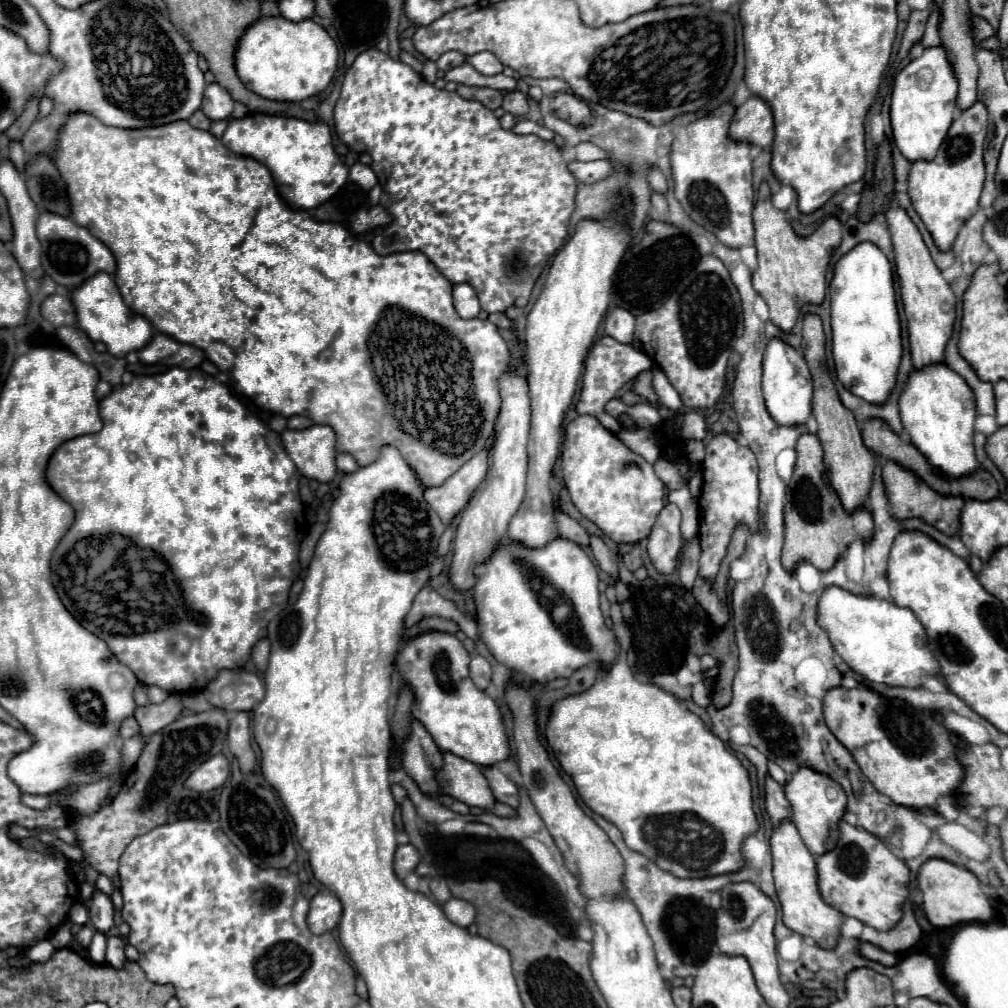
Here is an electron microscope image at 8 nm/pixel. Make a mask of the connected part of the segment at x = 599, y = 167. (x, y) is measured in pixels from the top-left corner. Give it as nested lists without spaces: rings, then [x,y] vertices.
[[[573,160],[573,162],[569,162],[569,168],[571,168],[571,174],[575,176],[575,180],[583,182],[583,184],[595,184],[613,174],[613,164],[609,164],[607,160],[595,160],[595,162]]]

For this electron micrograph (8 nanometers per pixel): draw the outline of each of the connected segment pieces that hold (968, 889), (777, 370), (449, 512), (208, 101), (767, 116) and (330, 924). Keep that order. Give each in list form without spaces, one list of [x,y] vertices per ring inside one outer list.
[[[933,858],[921,866],[919,872],[919,890],[923,892],[923,910],[933,926],[949,928],[955,924],[969,922],[987,922],[993,916],[993,908],[985,892],[981,890],[981,882],[973,872],[963,866],[957,866],[947,860]]]
[[[779,338],[767,342],[763,356],[763,398],[769,416],[781,426],[799,426],[807,424],[811,418],[811,400],[813,400],[813,382],[807,368],[807,362],[801,352],[787,346]]]
[[[483,448],[483,452],[477,452],[443,486],[425,488],[423,498],[439,514],[443,524],[451,524],[457,512],[469,502],[475,488],[483,482],[483,476],[487,474],[487,458],[489,450]]]
[[[217,82],[209,84],[205,88],[205,98],[203,98],[203,114],[209,120],[227,120],[233,112],[233,98],[225,88],[221,88]]]
[[[751,96],[745,104],[735,110],[735,116],[729,126],[731,140],[755,144],[761,148],[769,148],[773,144],[773,114],[769,106],[761,100]]]
[[[315,894],[311,898],[311,908],[307,914],[307,924],[313,934],[331,932],[341,920],[341,902],[335,894]]]

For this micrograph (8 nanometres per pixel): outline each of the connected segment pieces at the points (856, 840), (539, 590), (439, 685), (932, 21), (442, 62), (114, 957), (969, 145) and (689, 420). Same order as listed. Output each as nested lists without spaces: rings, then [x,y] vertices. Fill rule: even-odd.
[[[841,822],[837,848],[817,858],[819,890],[823,900],[875,930],[891,930],[903,916],[903,904],[909,896],[909,868],[877,836],[859,826]]]
[[[505,536],[503,542],[501,542],[501,546],[493,552],[493,556],[491,556],[485,564],[481,564],[481,566],[475,568],[475,576],[477,576],[477,584],[475,584],[475,588],[473,588],[473,598],[475,598],[475,606],[477,606],[477,618],[479,618],[477,622],[479,622],[479,626],[481,626],[481,638],[483,638],[483,642],[487,644],[487,648],[493,652],[493,656],[495,656],[501,664],[505,664],[509,670],[519,672],[519,674],[525,674],[525,676],[531,678],[531,680],[551,682],[551,680],[555,680],[555,678],[569,678],[575,670],[579,670],[579,668],[583,668],[583,666],[589,666],[589,664],[595,664],[595,662],[601,664],[601,672],[607,672],[607,670],[611,668],[611,664],[615,662],[615,658],[617,658],[617,654],[619,654],[619,642],[617,642],[615,632],[613,632],[611,628],[607,628],[605,618],[603,618],[601,608],[599,608],[599,588],[597,588],[599,578],[597,578],[597,570],[595,570],[591,558],[587,556],[587,552],[585,552],[581,546],[577,546],[575,542],[571,542],[571,540],[567,540],[567,538],[555,538],[555,540],[549,542],[545,548],[529,550],[529,548],[525,548],[525,546],[521,546],[521,544],[511,542],[511,540]]]
[[[427,632],[405,642],[405,648],[397,654],[395,664],[399,666],[401,682],[409,684],[417,698],[411,708],[427,732],[431,732],[441,752],[461,756],[481,768],[511,758],[509,736],[503,724],[499,704],[475,688],[469,676],[469,652],[461,640],[453,634]]]
[[[936,9],[932,12],[925,25],[925,34],[923,34],[923,38],[921,38],[921,46],[923,46],[923,48],[934,47],[941,44],[938,25],[939,11]]]
[[[445,52],[439,60],[437,60],[437,68],[441,70],[451,70],[459,64],[463,64],[467,60],[467,56],[463,56],[461,52]]]
[[[117,936],[107,938],[107,964],[111,964],[113,968],[123,968],[125,964],[125,942]]]
[[[975,102],[971,108],[951,124],[947,140],[941,144],[935,160],[913,162],[909,172],[909,198],[929,230],[933,244],[945,252],[953,246],[963,224],[975,214],[979,206],[979,194],[985,182],[983,166],[983,142],[987,134],[987,108],[983,102]]]
[[[687,410],[683,416],[683,424],[681,424],[681,432],[687,440],[703,440],[707,436],[707,424],[705,418],[699,412]]]

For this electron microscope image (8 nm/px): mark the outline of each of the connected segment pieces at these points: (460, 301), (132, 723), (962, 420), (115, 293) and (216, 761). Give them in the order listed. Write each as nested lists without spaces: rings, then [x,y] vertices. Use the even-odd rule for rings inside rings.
[[[469,284],[453,286],[453,302],[455,302],[455,310],[461,318],[477,318],[479,310],[481,310],[475,290]]]
[[[131,716],[131,718],[127,718],[127,720],[121,724],[121,738],[127,740],[127,738],[137,736],[137,734],[139,734],[139,724],[137,724],[137,720]]]
[[[931,364],[919,372],[913,372],[899,398],[899,412],[911,444],[923,452],[931,466],[951,478],[969,476],[979,470],[973,450],[973,424],[977,416],[975,396],[957,372],[945,364]]]
[[[99,272],[93,278],[85,280],[83,286],[79,286],[71,292],[71,298],[73,298],[75,310],[77,310],[79,328],[85,330],[93,342],[103,342],[107,346],[107,350],[117,358],[125,358],[127,352],[137,352],[137,350],[145,348],[155,334],[151,322],[145,316],[133,314],[131,308],[127,308],[111,274]]]
[[[217,754],[205,760],[195,772],[191,772],[185,786],[195,792],[209,792],[221,788],[227,778],[229,778],[229,762],[223,754]]]

